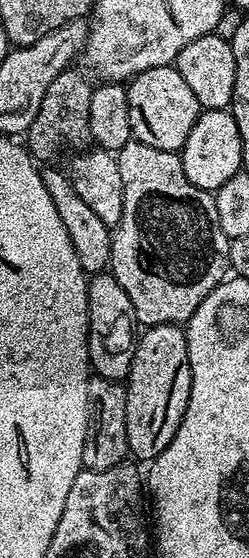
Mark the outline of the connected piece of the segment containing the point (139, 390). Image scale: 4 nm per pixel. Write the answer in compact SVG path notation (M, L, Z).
M154 324L139 333L132 352L132 365L123 389L126 402L128 450L134 457L151 462L174 438L190 398L194 373L188 361L188 338L179 324Z

